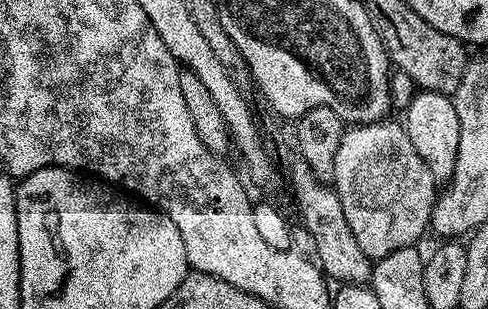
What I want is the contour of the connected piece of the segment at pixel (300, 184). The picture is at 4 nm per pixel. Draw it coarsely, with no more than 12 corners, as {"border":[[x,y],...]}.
{"border":[[305,160],[289,171],[321,271],[366,284],[372,260],[336,190]]}

